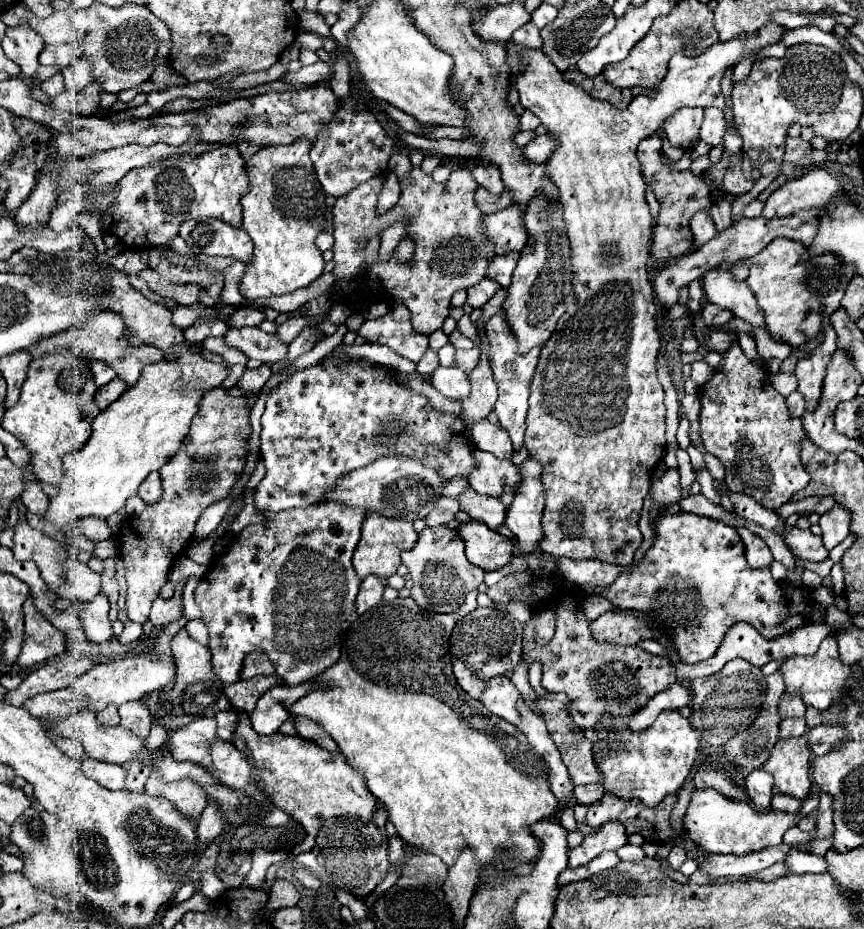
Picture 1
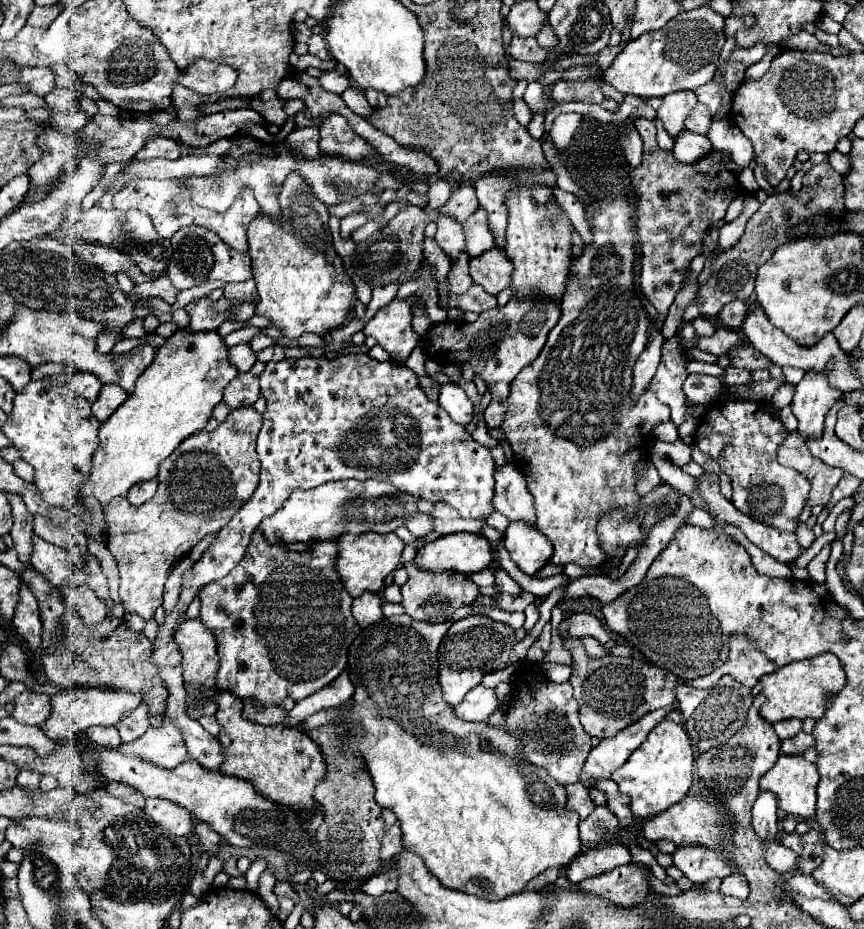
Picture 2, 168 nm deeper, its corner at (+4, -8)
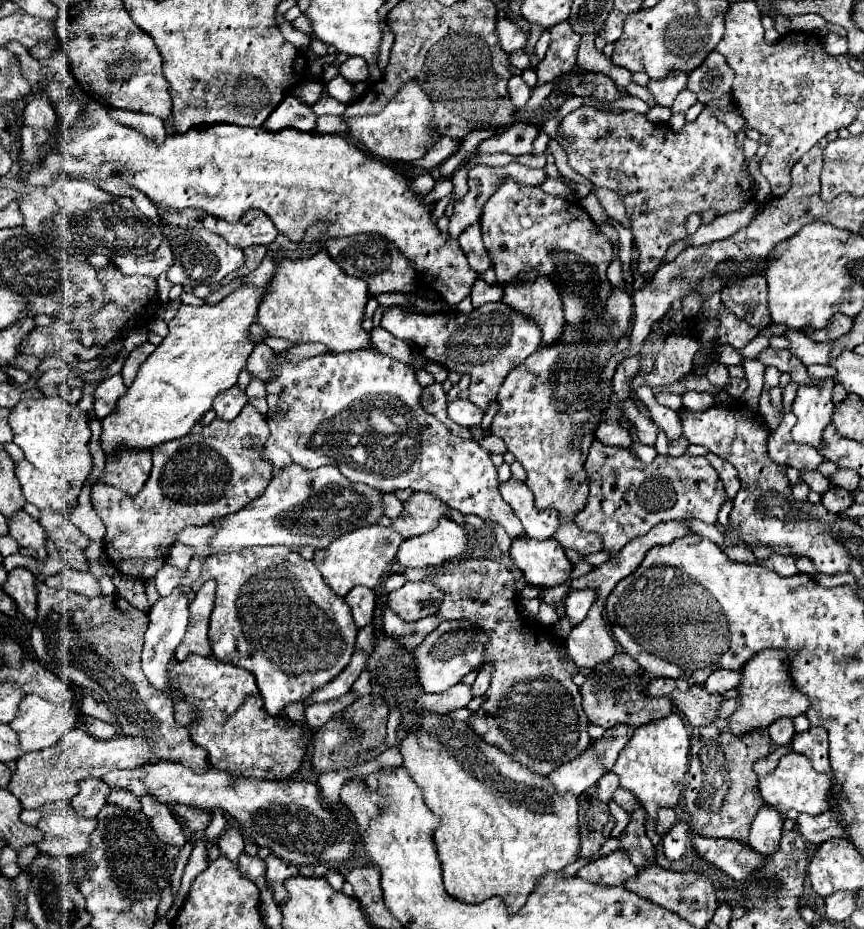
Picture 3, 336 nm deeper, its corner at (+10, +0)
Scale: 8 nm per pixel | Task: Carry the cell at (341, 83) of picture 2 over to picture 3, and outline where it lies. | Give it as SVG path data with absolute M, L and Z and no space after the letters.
M348 58L342 64L340 74L352 84L364 82L364 80L368 80L368 62L364 58Z

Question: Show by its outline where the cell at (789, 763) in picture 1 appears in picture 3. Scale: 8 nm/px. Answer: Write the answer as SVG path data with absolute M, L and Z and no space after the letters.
M790 752L786 756L782 756L778 768L768 774L768 776L762 776L760 778L760 792L762 792L762 798L766 798L766 802L778 810L780 814L786 814L790 808L798 810L798 812L806 812L806 814L812 814L812 816L818 816L826 810L832 808L830 804L830 788L832 788L832 780L828 774L818 774L810 760L806 760L802 754L796 754L796 752Z

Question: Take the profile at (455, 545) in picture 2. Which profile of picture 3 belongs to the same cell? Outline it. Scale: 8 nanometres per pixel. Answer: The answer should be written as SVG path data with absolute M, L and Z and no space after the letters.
M442 518L436 530L408 538L400 544L396 560L406 568L440 566L466 550L466 532L456 522Z

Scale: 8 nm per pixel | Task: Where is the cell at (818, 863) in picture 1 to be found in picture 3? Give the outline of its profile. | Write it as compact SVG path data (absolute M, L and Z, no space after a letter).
M766 806L762 810L758 810L752 826L750 826L750 838L748 844L758 852L758 854L772 854L778 850L780 844L780 836L782 836L782 816Z

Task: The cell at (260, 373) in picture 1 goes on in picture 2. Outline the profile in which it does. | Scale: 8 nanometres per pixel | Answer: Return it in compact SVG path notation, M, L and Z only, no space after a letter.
M238 374L224 390L224 402L228 408L238 408L238 406L252 406L260 398L260 386L258 378L252 374Z

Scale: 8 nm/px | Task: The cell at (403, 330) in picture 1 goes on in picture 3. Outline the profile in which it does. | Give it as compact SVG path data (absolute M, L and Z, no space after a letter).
M504 302L484 304L470 314L436 312L436 314L404 314L402 308L392 308L384 314L380 326L400 340L414 340L420 352L430 362L438 362L448 370L470 376L470 402L486 410L490 400L498 396L506 374L522 364L540 348L538 326L522 314L510 310Z

